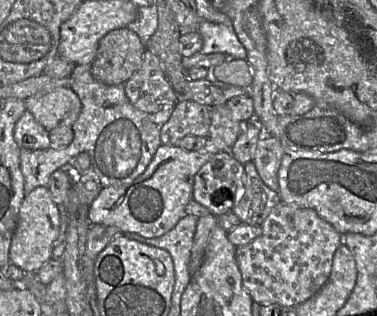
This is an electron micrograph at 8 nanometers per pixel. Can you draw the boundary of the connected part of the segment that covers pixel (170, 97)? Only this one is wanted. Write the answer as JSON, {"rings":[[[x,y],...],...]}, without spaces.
{"rings":[[[147,48],[142,66],[125,82],[124,88],[130,103],[147,113],[175,107],[180,101],[164,73],[160,59]]]}

